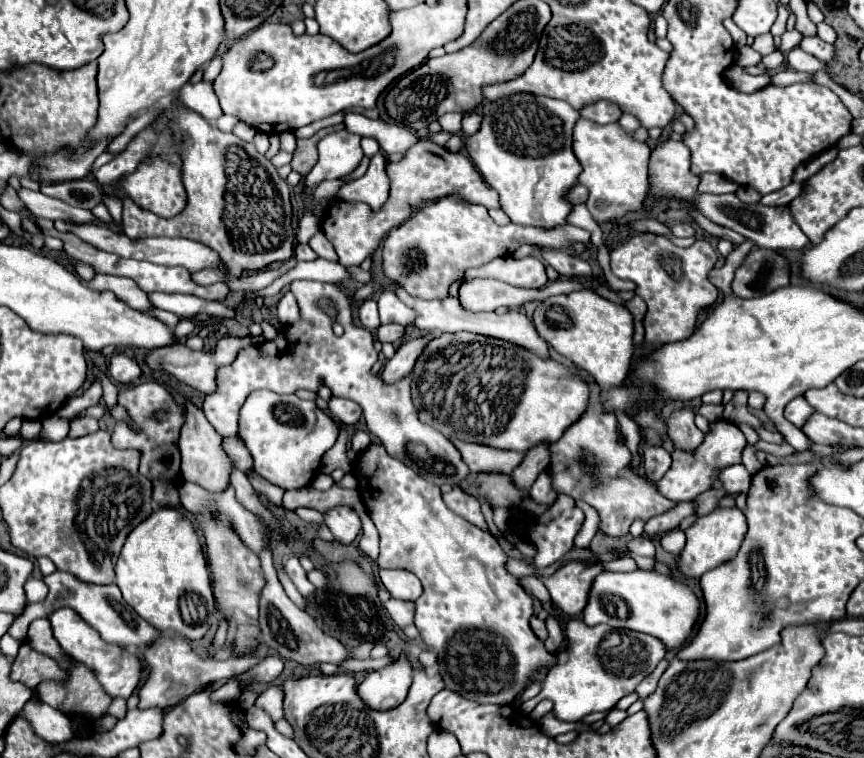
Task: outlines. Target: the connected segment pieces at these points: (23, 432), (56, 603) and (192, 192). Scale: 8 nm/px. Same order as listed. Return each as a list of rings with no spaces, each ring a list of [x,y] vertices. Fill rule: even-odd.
[[[24,419],[20,429],[20,435],[23,440],[33,440],[39,435],[41,428],[42,425],[39,420]]]
[[[54,571],[52,575],[44,577],[44,583],[50,587],[46,601],[40,604],[28,604],[24,613],[10,626],[8,633],[15,639],[26,638],[27,628],[33,620],[45,618],[51,612],[66,605],[72,607],[86,623],[90,623],[106,643],[116,643],[116,645],[122,645],[124,649],[132,647],[132,651],[140,651],[140,649],[146,649],[146,645],[152,645],[154,641],[158,641],[158,637],[162,637],[158,629],[154,629],[148,621],[138,617],[134,609],[130,609],[130,605],[124,603],[120,589],[116,585],[88,585],[64,571]]]
[[[174,105],[166,111],[166,115],[172,119],[166,131],[154,135],[152,129],[146,127],[130,141],[124,153],[100,167],[94,177],[102,187],[114,185],[122,175],[134,171],[154,145],[160,145],[162,155],[170,155],[174,151],[182,153],[182,181],[188,193],[188,207],[172,219],[162,219],[140,209],[130,199],[124,199],[122,231],[130,239],[164,235],[200,241],[218,251],[220,259],[234,275],[240,275],[244,269],[258,271],[274,261],[290,259],[294,253],[290,191],[288,183],[276,173],[276,167],[256,151],[254,143],[246,143],[234,133],[222,133],[202,115],[186,107]]]

